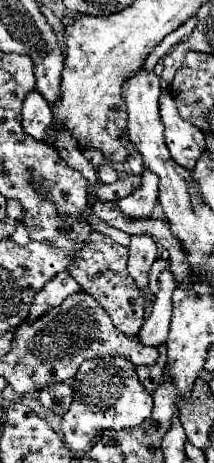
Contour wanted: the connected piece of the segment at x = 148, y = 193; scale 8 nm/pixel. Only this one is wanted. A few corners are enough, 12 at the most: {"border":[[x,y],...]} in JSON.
{"border":[[140,175],[132,195],[118,201],[128,217],[150,217],[158,201],[158,175]]}

